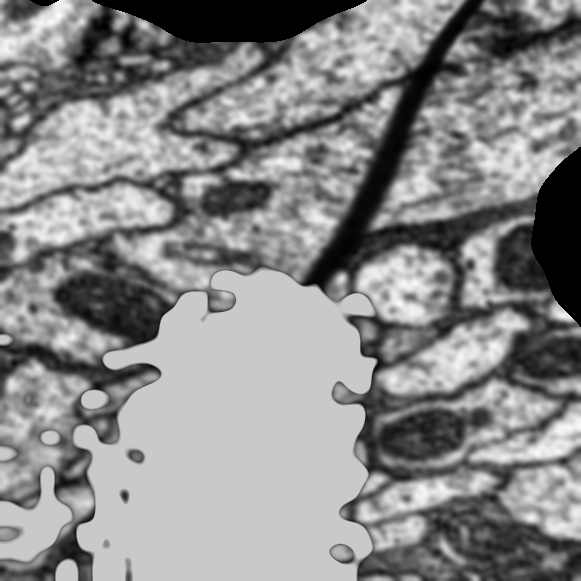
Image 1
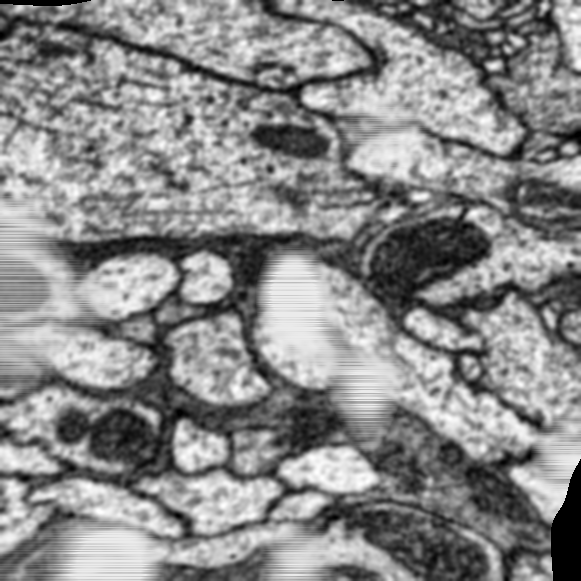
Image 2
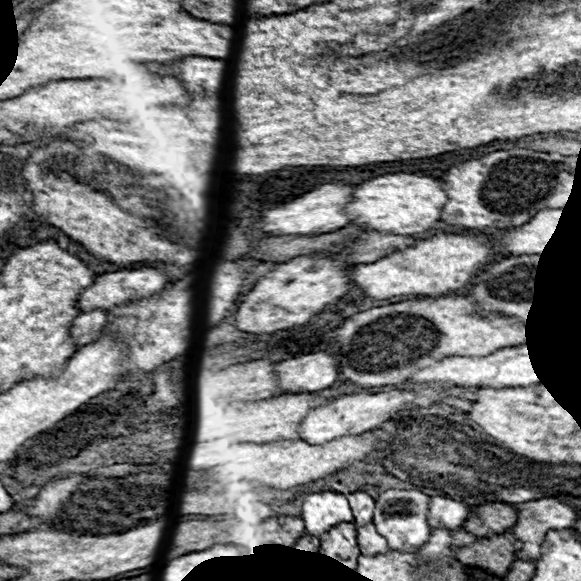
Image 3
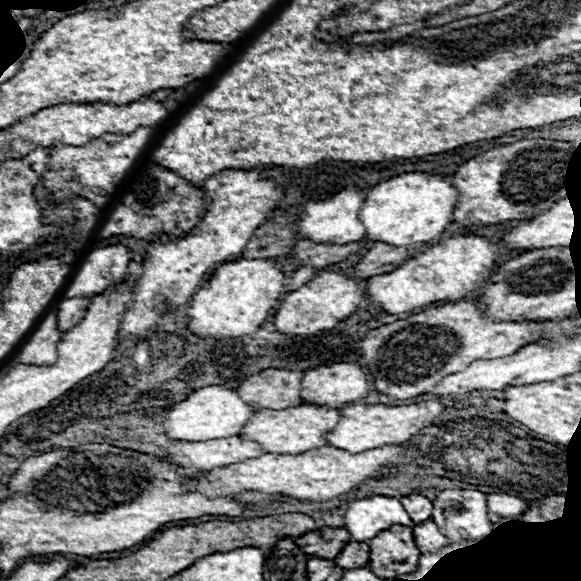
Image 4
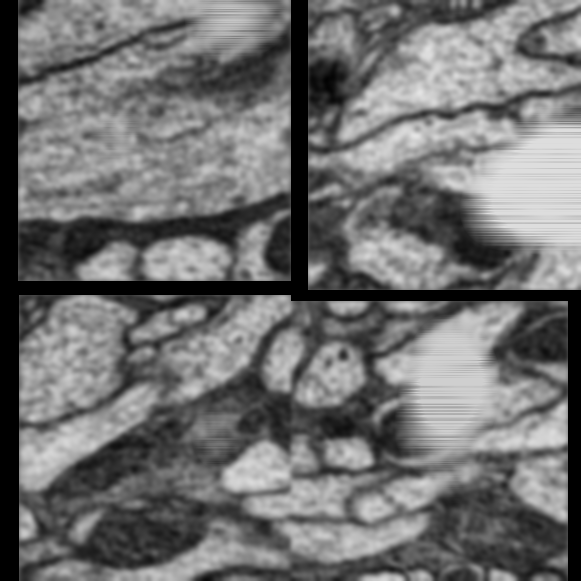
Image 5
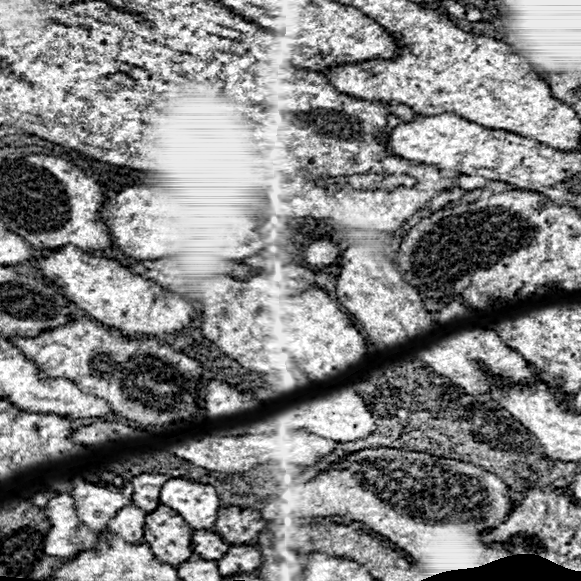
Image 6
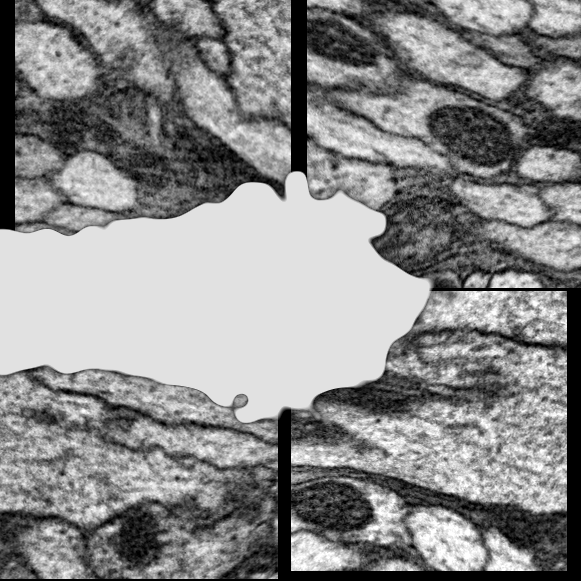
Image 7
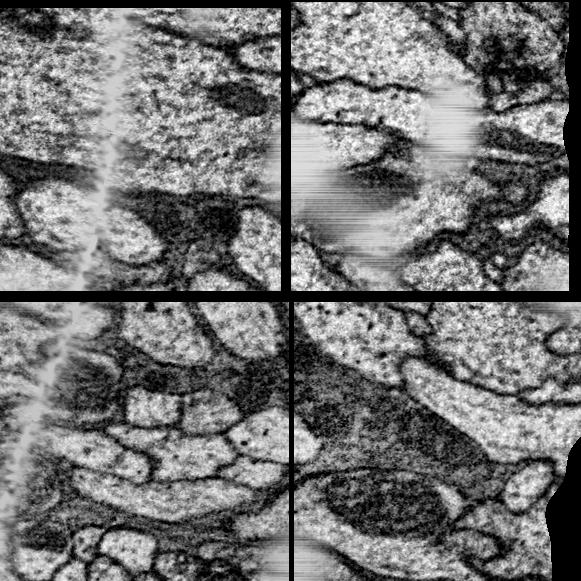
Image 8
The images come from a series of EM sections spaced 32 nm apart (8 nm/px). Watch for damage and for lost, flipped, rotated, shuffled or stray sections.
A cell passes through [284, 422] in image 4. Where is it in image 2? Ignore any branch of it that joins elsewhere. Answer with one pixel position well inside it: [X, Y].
[218, 505]

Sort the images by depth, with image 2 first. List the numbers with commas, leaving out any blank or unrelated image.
2, 6, 1, 8, 5, 3, 7, 4

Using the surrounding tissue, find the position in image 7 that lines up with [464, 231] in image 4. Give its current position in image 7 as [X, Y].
[404, 555]

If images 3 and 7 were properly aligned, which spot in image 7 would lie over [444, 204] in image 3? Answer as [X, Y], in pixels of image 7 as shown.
[405, 528]

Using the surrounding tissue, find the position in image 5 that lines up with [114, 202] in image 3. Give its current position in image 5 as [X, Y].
[427, 237]

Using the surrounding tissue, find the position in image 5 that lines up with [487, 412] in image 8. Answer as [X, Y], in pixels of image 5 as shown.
[54, 442]

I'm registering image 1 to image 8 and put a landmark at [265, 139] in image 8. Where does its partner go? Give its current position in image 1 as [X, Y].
[206, 242]

